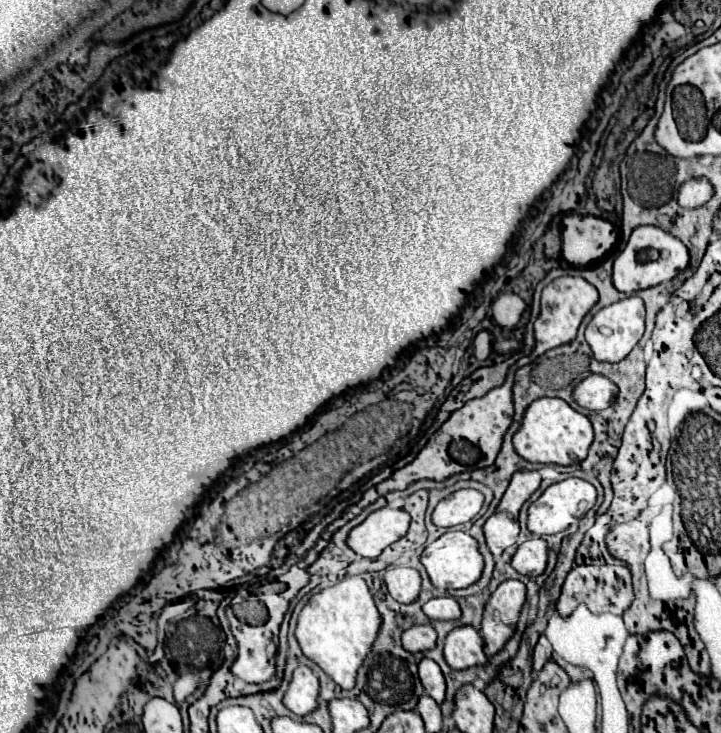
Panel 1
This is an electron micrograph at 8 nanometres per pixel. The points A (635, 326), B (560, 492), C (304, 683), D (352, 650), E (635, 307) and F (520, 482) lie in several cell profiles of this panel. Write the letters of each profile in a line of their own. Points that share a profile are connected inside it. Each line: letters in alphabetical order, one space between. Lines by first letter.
A E
B
C
D
F

